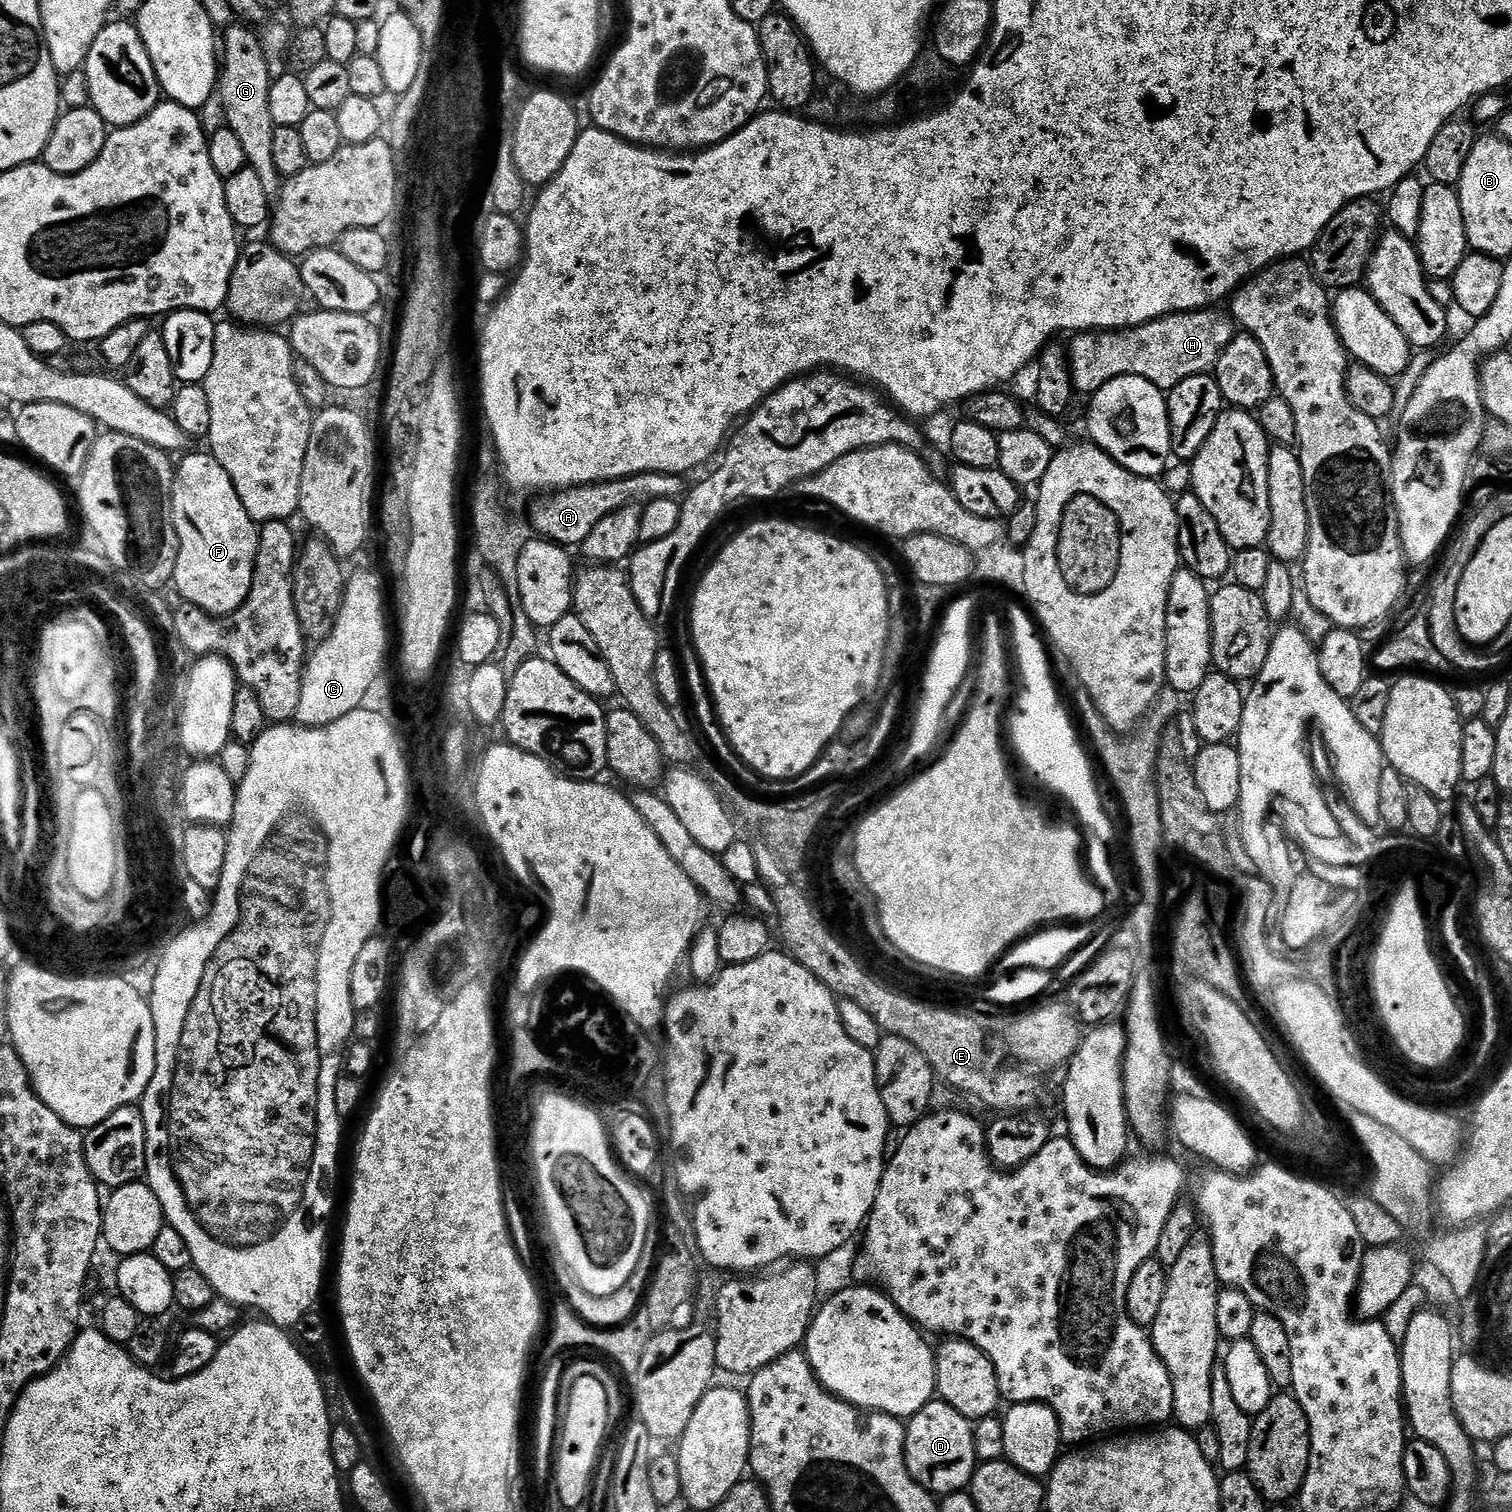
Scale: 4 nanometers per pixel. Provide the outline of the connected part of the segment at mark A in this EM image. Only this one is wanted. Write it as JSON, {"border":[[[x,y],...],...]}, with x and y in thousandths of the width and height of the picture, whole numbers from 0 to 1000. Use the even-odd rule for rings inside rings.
{"border":[[[423,312],[421,315],[413,315],[411,317],[400,317],[399,320],[384,320],[383,323],[372,323],[364,327],[357,327],[352,333],[351,345],[358,355],[371,361],[383,361],[403,340],[415,333],[429,331],[446,331],[454,325],[453,315],[446,312]]]}

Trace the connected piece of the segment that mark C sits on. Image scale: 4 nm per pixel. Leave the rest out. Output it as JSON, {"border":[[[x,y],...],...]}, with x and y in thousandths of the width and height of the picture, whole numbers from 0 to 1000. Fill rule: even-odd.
{"border":[[[243,377],[232,379],[228,386],[227,399],[224,402],[221,417],[203,436],[195,477],[199,481],[212,481],[235,470],[242,456],[252,448],[256,427],[251,384]]]}

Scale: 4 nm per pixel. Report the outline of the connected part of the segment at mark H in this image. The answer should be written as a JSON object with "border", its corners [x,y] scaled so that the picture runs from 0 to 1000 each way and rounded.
{"border":[[[807,205],[778,206],[776,209],[770,209],[767,212],[761,212],[759,214],[753,214],[752,217],[711,220],[708,223],[709,228],[706,228],[705,230],[711,259],[714,261],[722,261],[731,255],[731,253],[743,249],[758,250],[758,253],[761,253],[763,256],[774,258],[784,250],[801,247],[816,222],[816,212],[814,208],[812,206],[804,206]]]}

